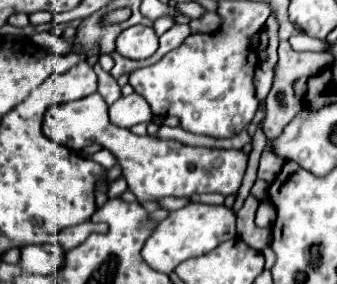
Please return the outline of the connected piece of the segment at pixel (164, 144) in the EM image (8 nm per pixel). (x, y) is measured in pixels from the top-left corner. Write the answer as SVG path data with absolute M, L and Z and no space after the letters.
M100 93L50 107L44 117L44 133L72 151L80 151L86 147L84 143L100 143L106 147L118 159L128 189L140 203L164 197L190 197L196 193L220 193L224 197L238 195L248 165L248 155L242 149L190 147L174 139L158 139L150 135L140 137L130 129L120 129L110 123L108 105Z

